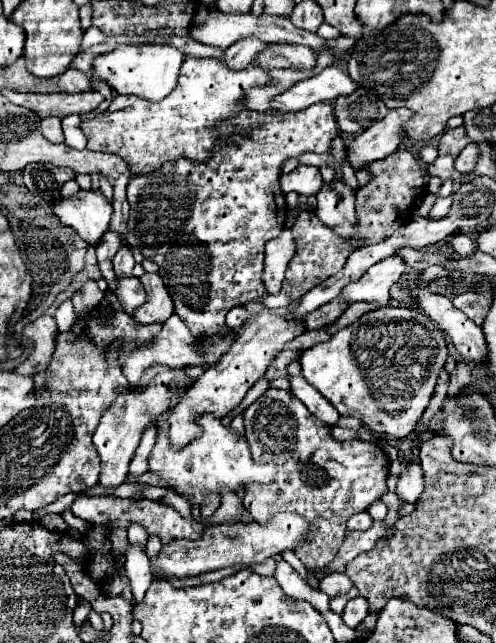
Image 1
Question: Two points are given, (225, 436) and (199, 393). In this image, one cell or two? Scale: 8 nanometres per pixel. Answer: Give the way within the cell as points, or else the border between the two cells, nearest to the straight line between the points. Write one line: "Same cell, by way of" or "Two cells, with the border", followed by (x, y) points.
Two cells, with the border (185, 446), (193, 441), (194, 438), (201, 436), (202, 429), (195, 423), (195, 419), (198, 416), (212, 413), (222, 418)

